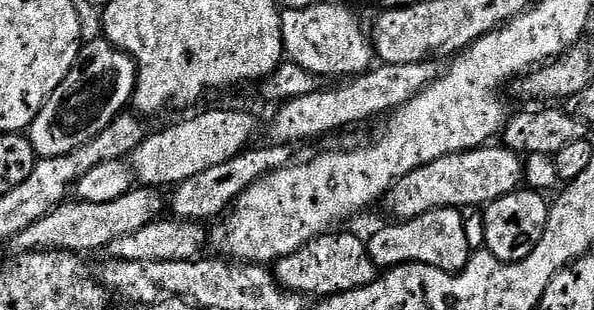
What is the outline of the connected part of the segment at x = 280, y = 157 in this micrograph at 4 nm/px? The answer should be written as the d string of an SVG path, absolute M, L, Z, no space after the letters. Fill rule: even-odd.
M264 143L264 148L248 147L247 151L229 158L229 162L221 162L221 166L212 166L202 174L193 174L193 178L185 178L185 182L174 185L172 196L169 196L169 212L176 220L192 222L214 221L222 217L234 205L253 182L286 168L292 163L292 149L286 144Z

